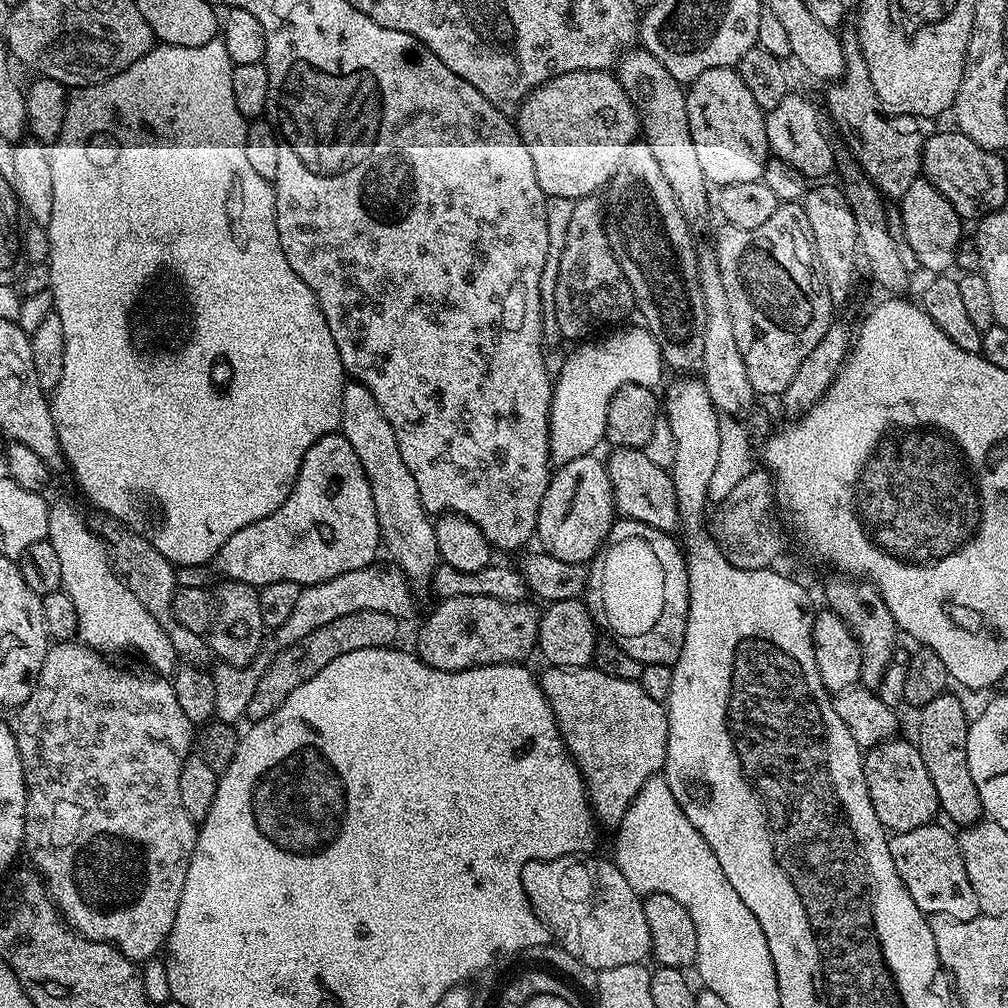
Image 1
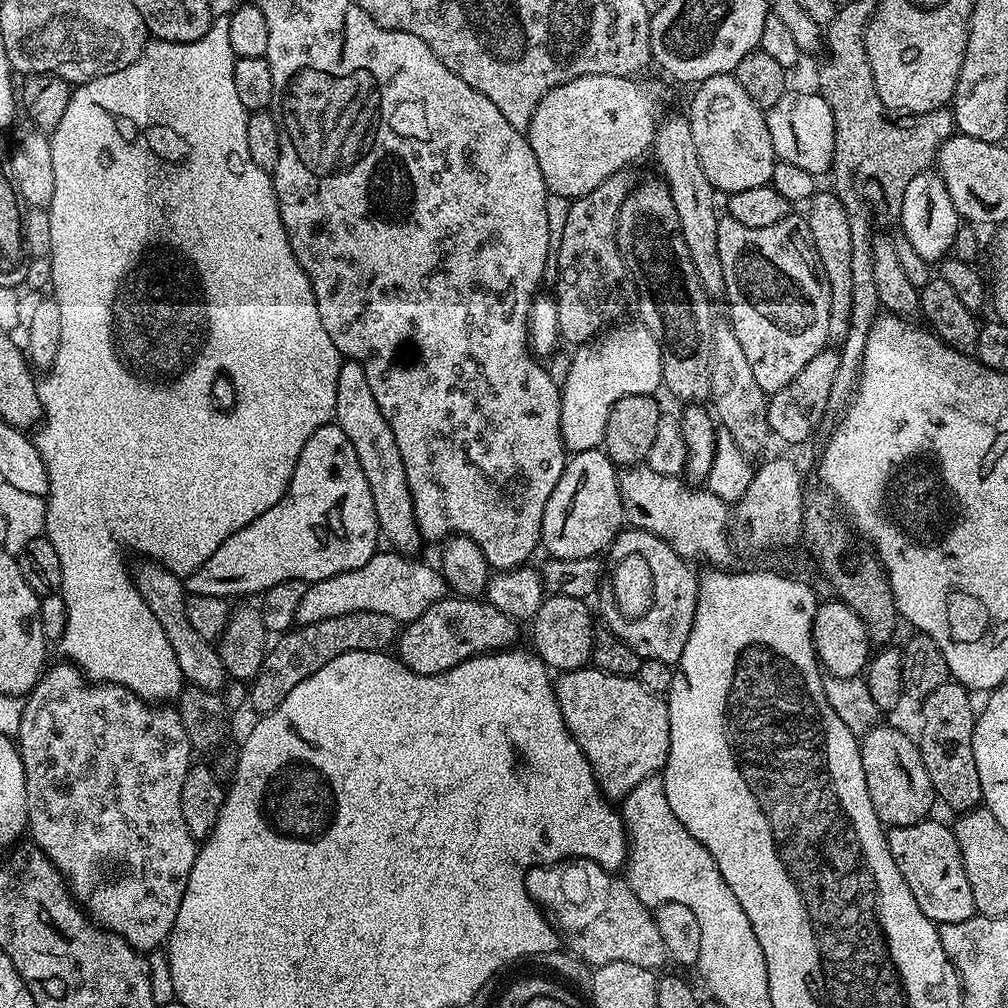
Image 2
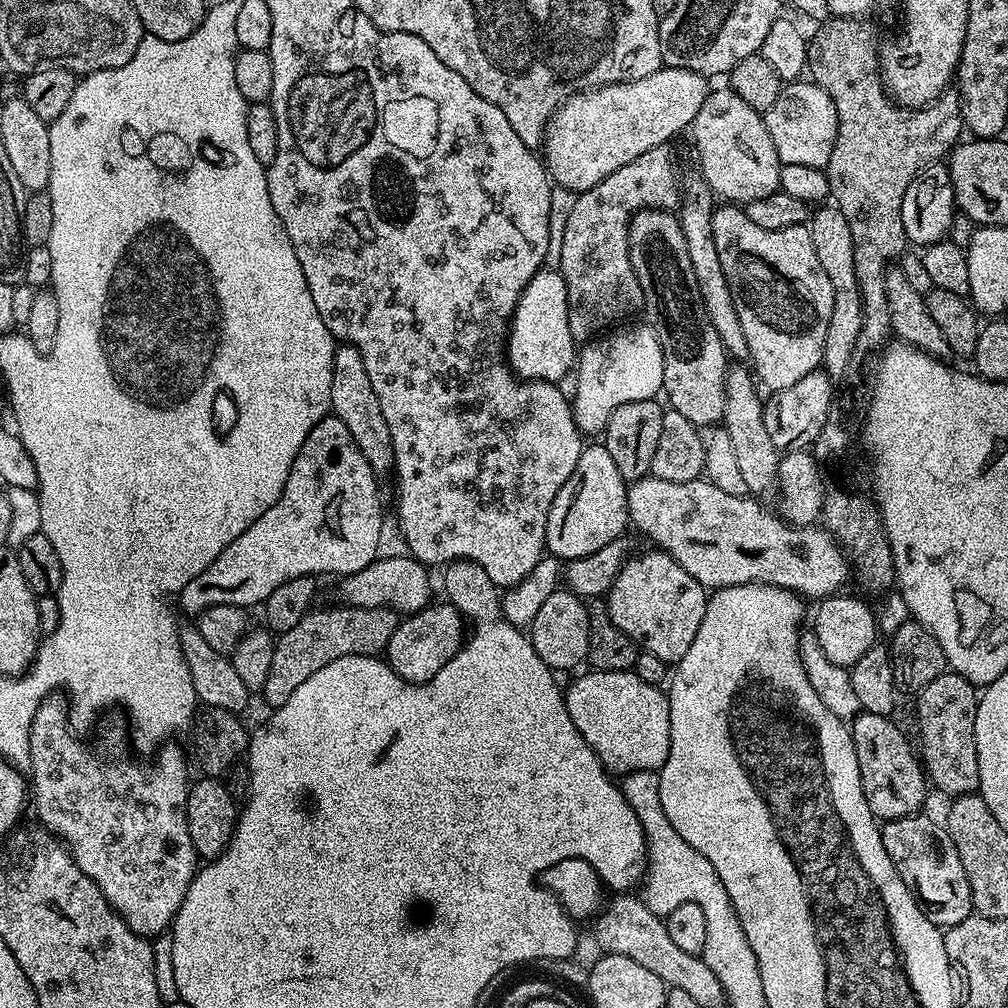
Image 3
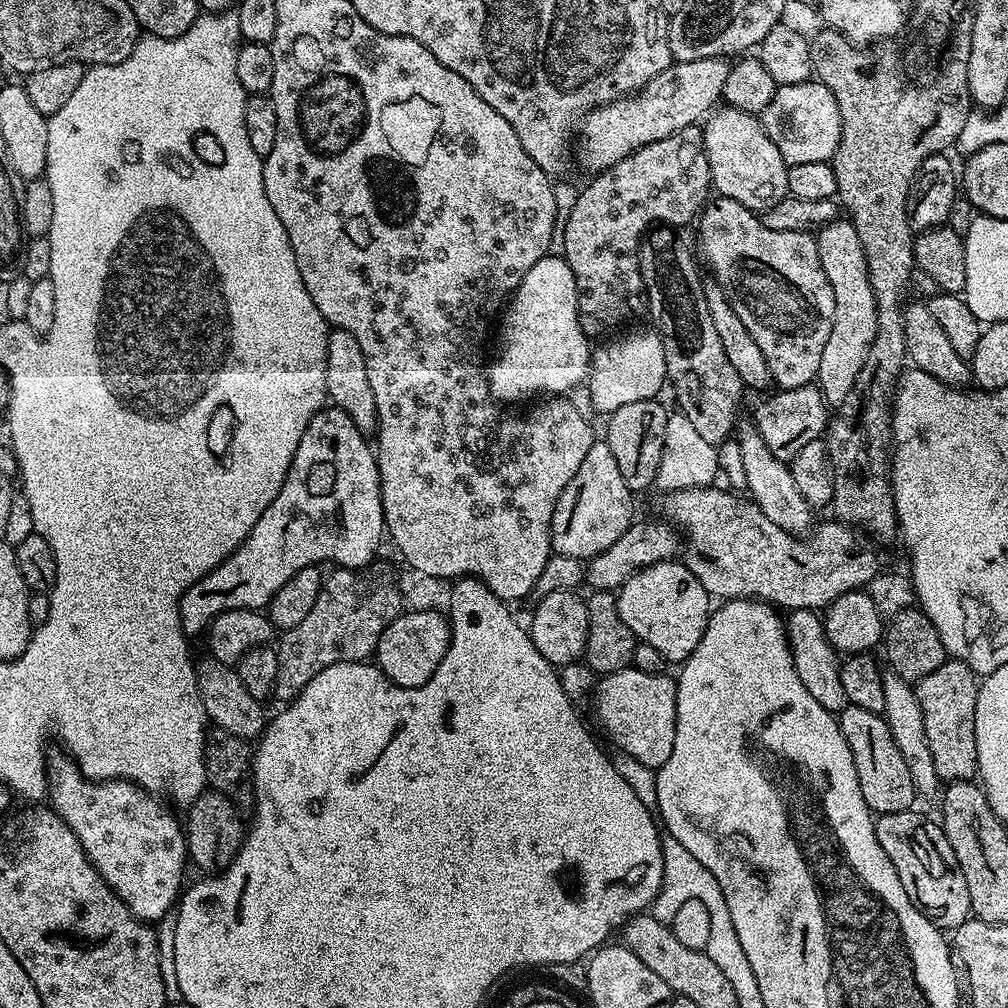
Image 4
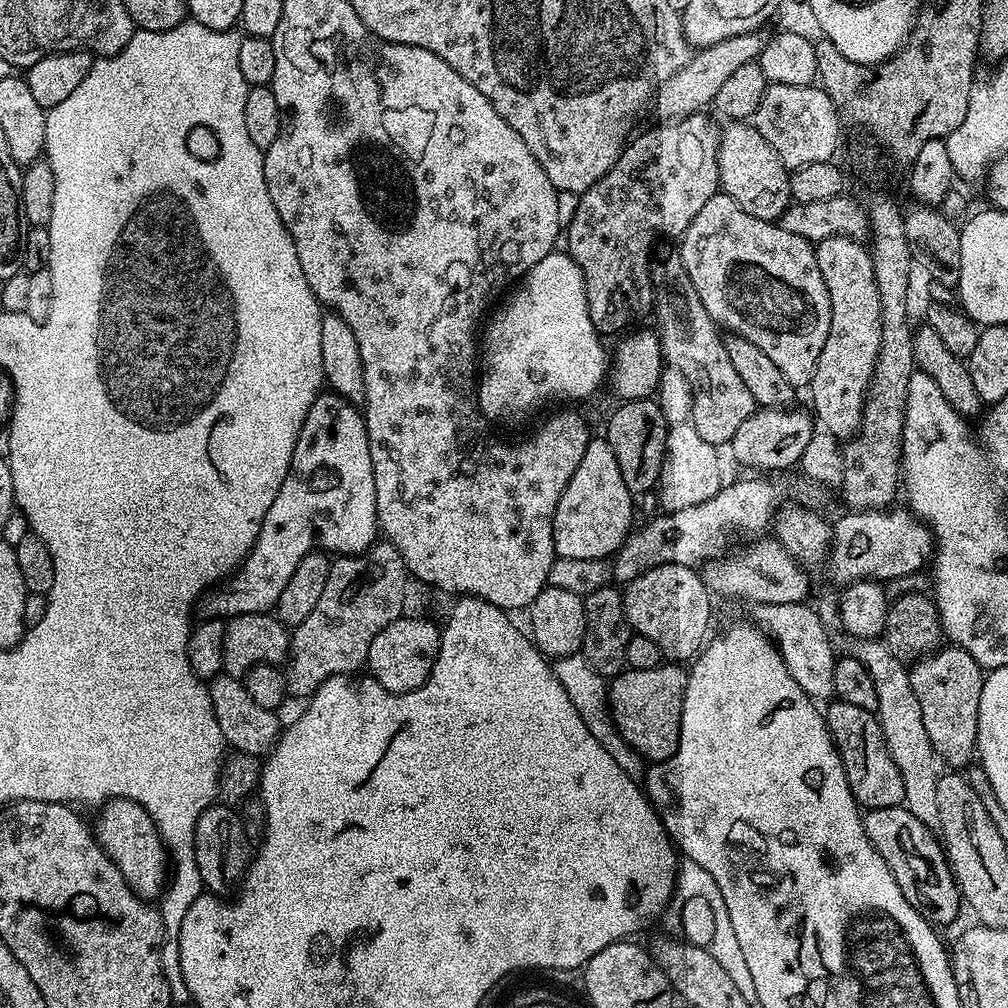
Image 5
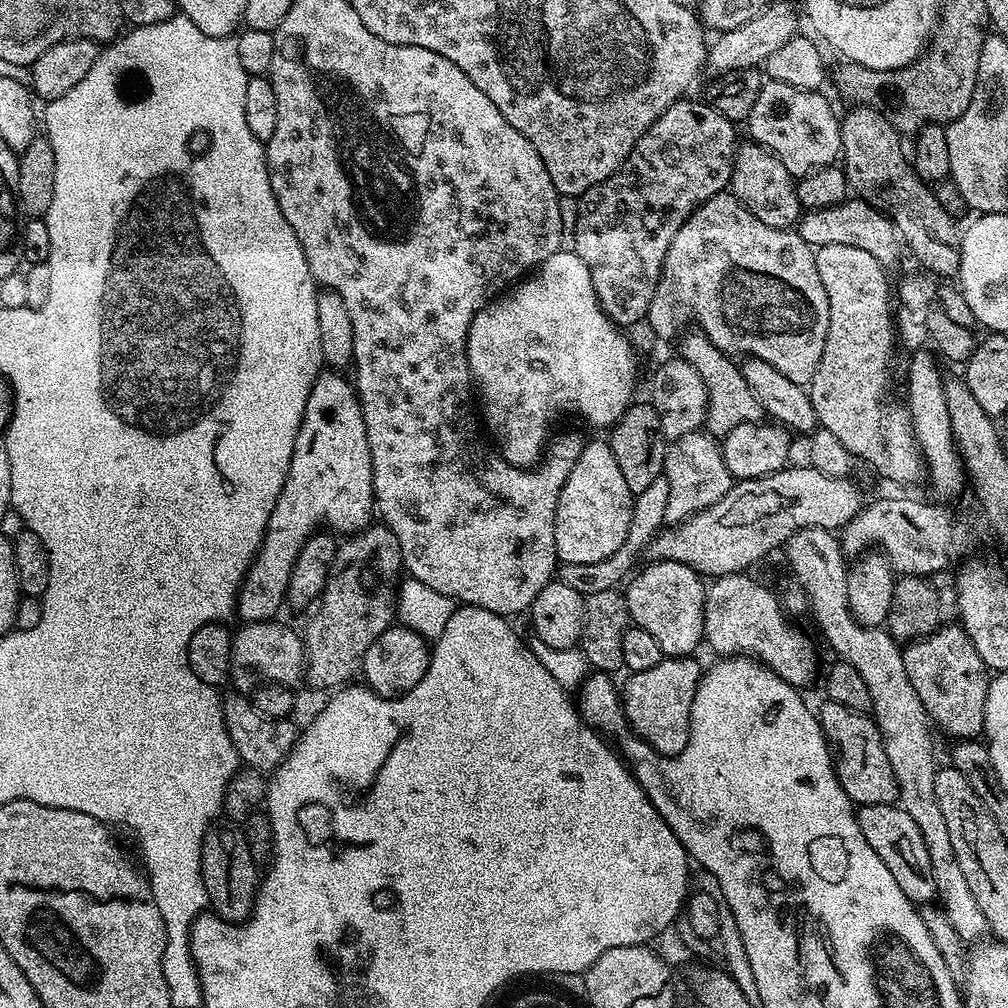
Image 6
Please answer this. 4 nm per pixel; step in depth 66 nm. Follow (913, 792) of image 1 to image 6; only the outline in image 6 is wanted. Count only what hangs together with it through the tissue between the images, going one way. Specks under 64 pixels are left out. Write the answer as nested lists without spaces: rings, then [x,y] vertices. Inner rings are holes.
[[[825,699],[823,703],[824,705],[818,708],[820,725],[828,737],[828,746],[832,749],[838,782],[852,799],[853,805],[897,803],[898,786],[894,770],[890,770],[890,758],[886,758],[882,734],[876,721],[871,715],[850,710],[839,702]]]

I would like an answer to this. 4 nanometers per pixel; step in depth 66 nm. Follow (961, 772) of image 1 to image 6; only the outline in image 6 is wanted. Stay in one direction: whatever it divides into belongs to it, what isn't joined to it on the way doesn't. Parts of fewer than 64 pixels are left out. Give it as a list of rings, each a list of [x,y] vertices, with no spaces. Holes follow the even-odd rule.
[[[956,622],[947,624],[903,649],[906,678],[910,678],[910,686],[922,698],[929,721],[937,729],[940,727],[953,741],[974,740],[984,731],[990,669],[982,662],[982,654],[974,650],[966,630]]]

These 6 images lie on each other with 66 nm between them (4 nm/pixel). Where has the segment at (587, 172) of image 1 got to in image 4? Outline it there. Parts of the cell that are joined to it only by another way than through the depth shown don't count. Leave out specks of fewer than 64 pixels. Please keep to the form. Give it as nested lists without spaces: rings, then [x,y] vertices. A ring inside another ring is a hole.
[[[719,56],[702,58],[698,62],[673,62],[666,70],[662,70],[662,74],[650,78],[648,85],[640,91],[633,92],[623,100],[615,100],[592,109],[578,129],[579,167],[581,164],[582,167],[589,168],[589,173],[592,174],[603,172],[604,169],[622,162],[622,158],[634,154],[634,150],[650,146],[650,142],[670,138],[670,134],[699,125],[721,103],[722,86],[726,86],[729,67],[729,61]]]

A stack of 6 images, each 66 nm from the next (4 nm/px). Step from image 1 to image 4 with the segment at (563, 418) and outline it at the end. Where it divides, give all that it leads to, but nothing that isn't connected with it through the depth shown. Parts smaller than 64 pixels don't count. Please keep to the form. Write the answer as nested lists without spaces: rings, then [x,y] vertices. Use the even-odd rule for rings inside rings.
[[[655,330],[627,332],[605,339],[605,344],[590,356],[586,389],[593,406],[603,414],[611,414],[618,406],[630,406],[630,402],[657,399],[661,395],[660,387],[665,387],[668,378],[660,333]]]

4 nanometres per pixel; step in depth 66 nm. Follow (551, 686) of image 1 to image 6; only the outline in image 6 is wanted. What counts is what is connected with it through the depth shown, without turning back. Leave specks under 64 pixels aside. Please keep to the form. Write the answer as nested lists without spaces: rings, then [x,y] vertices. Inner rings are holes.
[[[669,656],[662,662],[658,662],[658,666],[654,666],[651,670],[631,673],[627,677],[629,680],[625,682],[624,688],[622,684],[622,696],[624,692],[622,711],[628,720],[628,728],[643,738],[660,755],[677,756],[688,741],[690,710],[694,702],[694,694],[700,685],[701,675],[702,667],[700,668],[699,662],[692,656]]]

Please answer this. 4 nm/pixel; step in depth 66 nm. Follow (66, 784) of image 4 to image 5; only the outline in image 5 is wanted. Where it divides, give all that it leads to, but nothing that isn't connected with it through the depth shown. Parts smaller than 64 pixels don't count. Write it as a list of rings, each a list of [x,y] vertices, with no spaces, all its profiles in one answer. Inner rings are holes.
[[[108,800],[97,812],[94,835],[100,849],[118,866],[137,896],[155,901],[170,879],[170,861],[150,814],[133,800]]]

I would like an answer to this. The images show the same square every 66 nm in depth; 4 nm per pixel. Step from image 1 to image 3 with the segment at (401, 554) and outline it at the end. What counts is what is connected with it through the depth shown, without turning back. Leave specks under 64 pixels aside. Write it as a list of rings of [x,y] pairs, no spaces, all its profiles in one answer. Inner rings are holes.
[[[340,344],[334,354],[334,370],[330,378],[330,412],[344,423],[346,430],[350,430],[358,450],[362,450],[362,458],[366,458],[377,477],[384,478],[387,472],[389,475],[394,468],[390,426],[386,426],[378,394],[374,394],[374,386],[370,383],[370,374],[366,374],[366,362],[362,362],[362,354],[358,354],[352,344]]]

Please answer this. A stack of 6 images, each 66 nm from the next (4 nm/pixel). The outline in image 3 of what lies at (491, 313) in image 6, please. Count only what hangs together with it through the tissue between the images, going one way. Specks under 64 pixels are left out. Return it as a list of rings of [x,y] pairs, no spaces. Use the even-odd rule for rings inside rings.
[[[538,271],[534,278],[530,278],[526,290],[522,290],[508,329],[506,359],[521,380],[557,382],[573,371],[578,359],[578,342],[570,334],[566,282],[559,271],[548,271]]]

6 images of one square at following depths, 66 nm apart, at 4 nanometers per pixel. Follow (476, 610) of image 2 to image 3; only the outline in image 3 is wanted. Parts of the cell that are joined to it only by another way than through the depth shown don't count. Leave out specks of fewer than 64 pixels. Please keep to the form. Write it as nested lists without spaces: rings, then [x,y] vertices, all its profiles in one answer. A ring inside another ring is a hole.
[[[429,603],[428,607],[423,608],[421,612],[405,615],[397,623],[394,634],[390,634],[390,642],[386,649],[386,659],[389,666],[394,670],[394,674],[398,674],[410,684],[424,684],[428,680],[432,680],[434,674],[438,674],[438,670],[442,670],[442,666],[446,666],[446,662],[450,662],[450,658],[454,658],[454,654],[458,654],[458,650],[464,647],[466,620],[462,615],[461,609],[457,605],[456,609],[452,604],[436,603]]]

